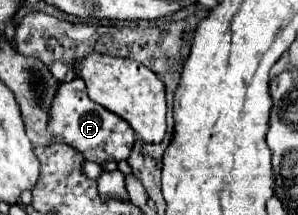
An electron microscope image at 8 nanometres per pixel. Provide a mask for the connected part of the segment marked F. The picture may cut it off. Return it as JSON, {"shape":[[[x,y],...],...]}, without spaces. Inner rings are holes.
{"shape":[[[74,78],[72,82],[60,84],[60,88],[54,96],[52,108],[50,108],[48,130],[52,130],[52,134],[60,136],[62,142],[72,146],[74,150],[82,152],[86,160],[92,160],[96,164],[104,164],[110,160],[114,160],[114,162],[126,160],[128,154],[132,152],[132,144],[136,140],[136,134],[128,126],[128,122],[124,122],[114,112],[108,112],[106,108],[102,108],[100,104],[96,104],[88,98],[86,84],[82,78]]]}

